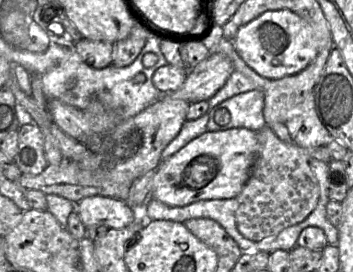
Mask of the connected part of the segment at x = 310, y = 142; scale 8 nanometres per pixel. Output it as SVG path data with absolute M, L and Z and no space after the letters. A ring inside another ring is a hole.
M314 90L302 102L302 113L288 119L285 125L292 142L308 151L317 146L327 146L334 139L316 112Z

